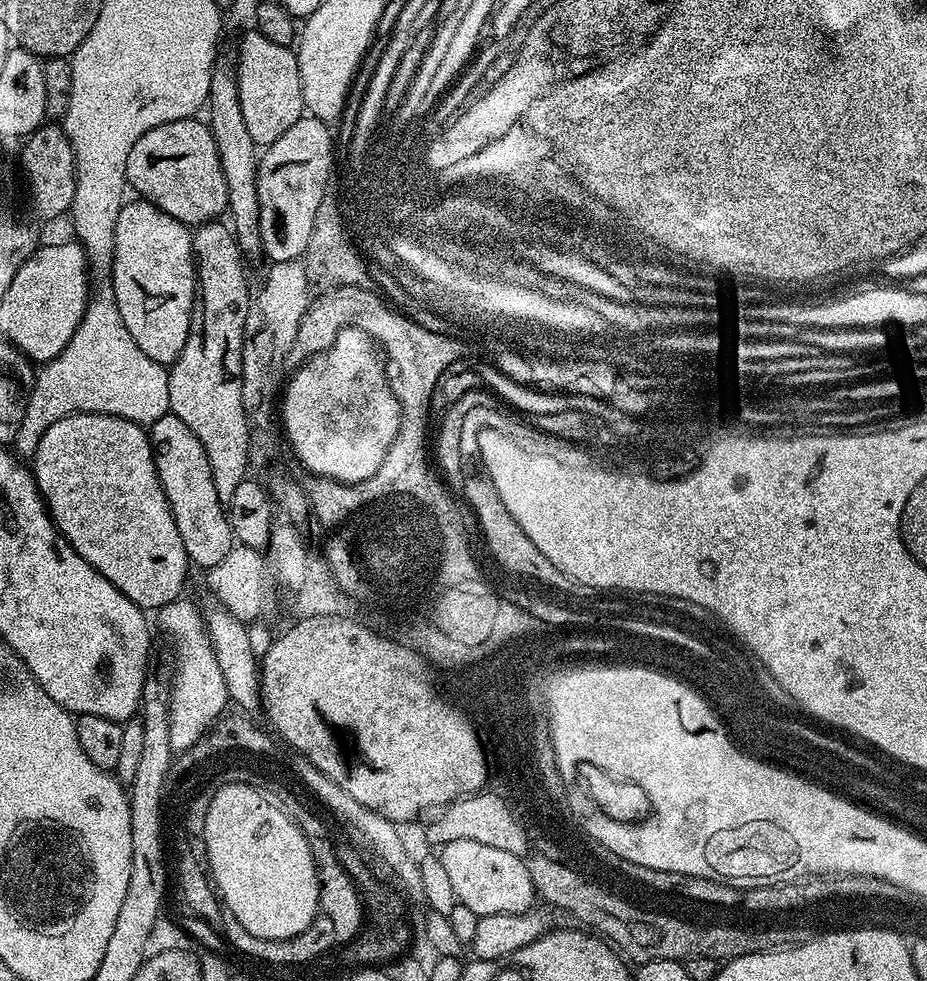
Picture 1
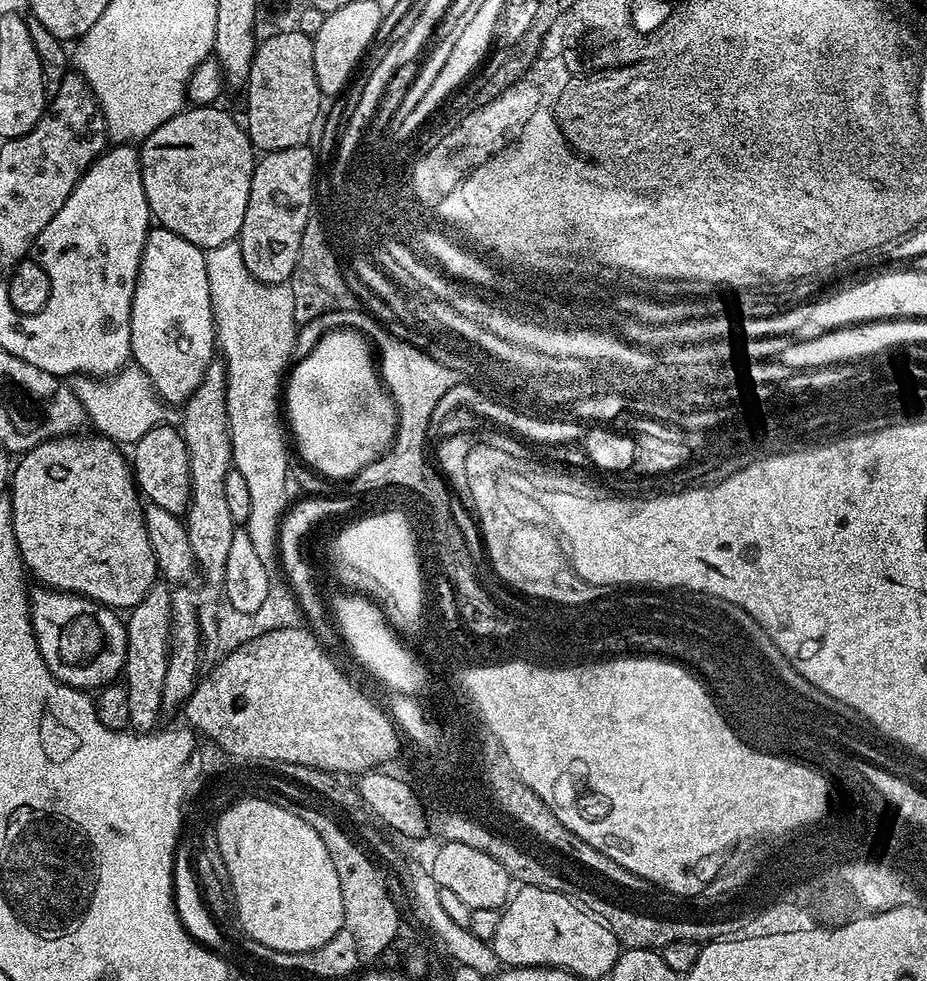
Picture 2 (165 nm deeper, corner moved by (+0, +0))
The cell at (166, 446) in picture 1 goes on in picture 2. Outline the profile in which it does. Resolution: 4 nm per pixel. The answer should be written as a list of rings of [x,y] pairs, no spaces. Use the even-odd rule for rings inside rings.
[[[165,422],[152,428],[138,442],[131,445],[130,463],[136,477],[136,487],[143,499],[162,510],[170,510],[170,514],[183,517],[188,511],[188,503],[192,500],[190,486],[190,454],[186,450],[186,442],[180,434],[179,427]]]

